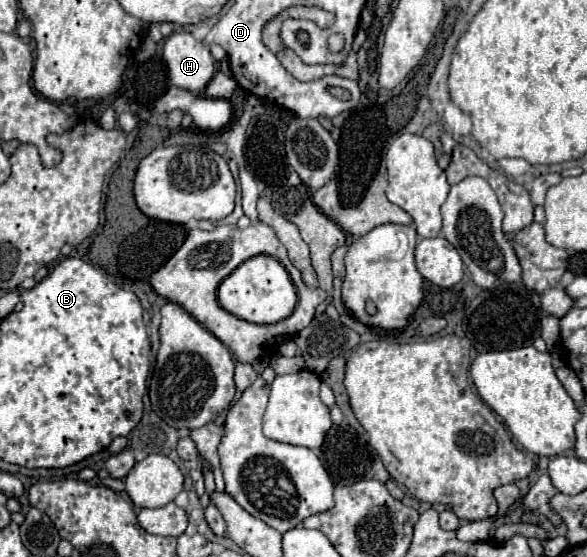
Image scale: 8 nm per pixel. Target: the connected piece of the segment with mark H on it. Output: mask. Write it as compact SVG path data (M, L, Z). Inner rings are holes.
M177 31L171 37L165 39L163 45L163 61L169 69L169 79L175 87L193 91L193 93L203 93L207 83L213 79L215 75L215 59L209 53L209 47L203 45L201 41L197 41L191 33L187 31Z

